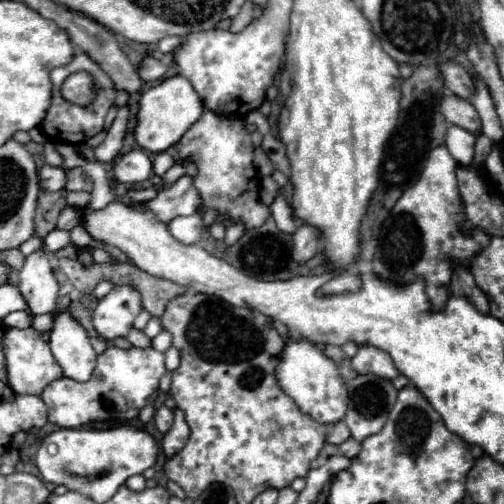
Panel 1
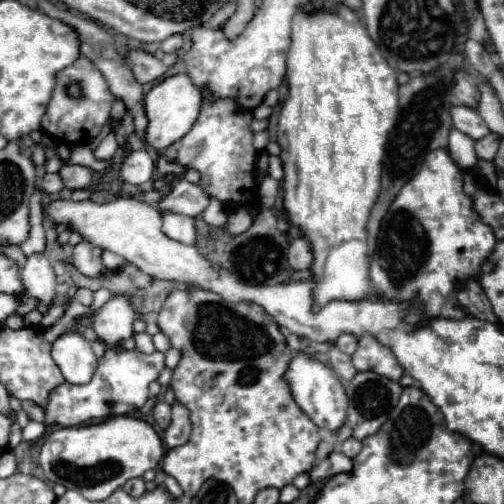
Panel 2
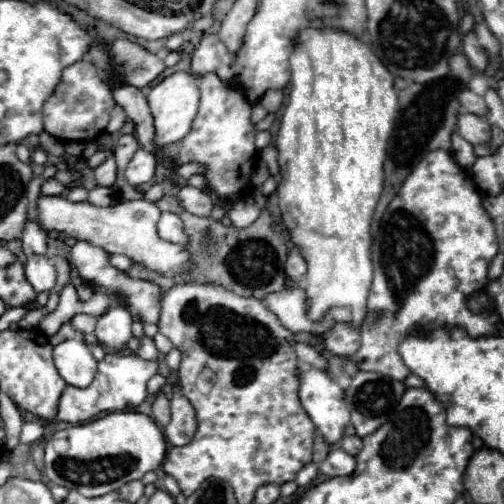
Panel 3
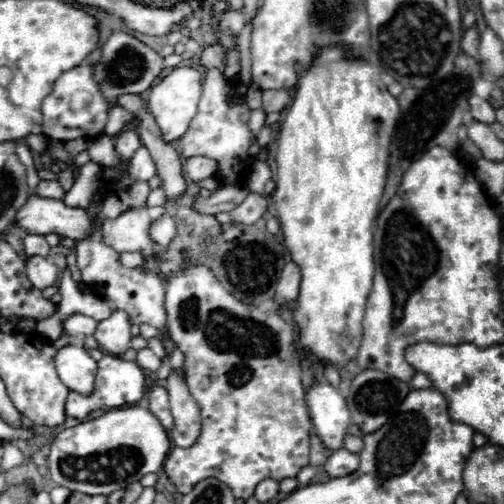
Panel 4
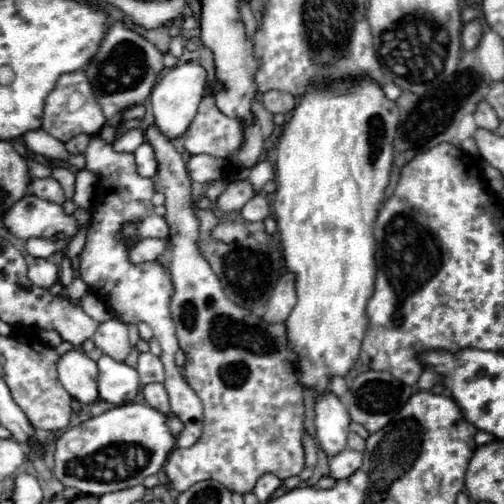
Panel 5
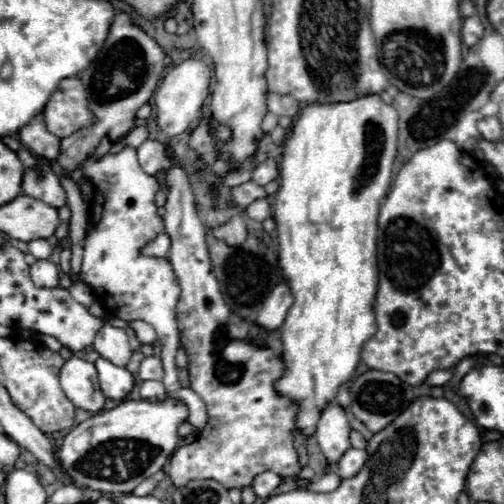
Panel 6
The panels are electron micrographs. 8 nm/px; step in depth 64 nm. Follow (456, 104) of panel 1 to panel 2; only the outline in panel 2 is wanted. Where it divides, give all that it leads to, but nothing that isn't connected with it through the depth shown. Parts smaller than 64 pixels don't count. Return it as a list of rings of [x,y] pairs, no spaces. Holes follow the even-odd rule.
[[[454,106],[450,110],[452,114],[452,124],[456,130],[460,130],[462,134],[470,136],[472,140],[480,140],[484,136],[490,134],[486,122],[480,118],[480,114],[472,108],[466,108],[466,106]]]

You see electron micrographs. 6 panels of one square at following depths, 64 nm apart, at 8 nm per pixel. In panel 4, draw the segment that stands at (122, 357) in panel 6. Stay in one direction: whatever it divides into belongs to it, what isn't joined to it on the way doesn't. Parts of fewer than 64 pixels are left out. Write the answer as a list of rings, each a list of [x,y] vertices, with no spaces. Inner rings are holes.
[[[112,312],[110,318],[98,322],[98,328],[94,332],[94,338],[98,346],[114,356],[122,356],[130,348],[130,320],[126,312]]]

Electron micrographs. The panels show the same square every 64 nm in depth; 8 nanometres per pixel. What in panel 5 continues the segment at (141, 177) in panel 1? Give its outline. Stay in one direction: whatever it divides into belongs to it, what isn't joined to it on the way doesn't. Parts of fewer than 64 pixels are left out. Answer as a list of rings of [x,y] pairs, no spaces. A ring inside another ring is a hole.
[[[144,142],[136,152],[136,166],[138,166],[138,174],[140,176],[146,176],[146,178],[152,178],[156,172],[158,172],[158,162],[156,162],[156,156],[154,156],[154,148]]]

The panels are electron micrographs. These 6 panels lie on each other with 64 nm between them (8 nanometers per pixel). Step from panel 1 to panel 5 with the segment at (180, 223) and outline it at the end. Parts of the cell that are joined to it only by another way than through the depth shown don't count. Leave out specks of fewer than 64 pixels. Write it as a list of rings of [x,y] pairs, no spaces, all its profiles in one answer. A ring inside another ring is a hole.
[[[94,136],[88,150],[86,150],[86,170],[90,170],[98,178],[96,198],[92,204],[92,220],[86,234],[86,244],[80,258],[80,278],[90,286],[90,290],[112,310],[110,314],[126,324],[132,322],[146,322],[152,326],[156,340],[162,346],[162,364],[166,368],[166,392],[170,396],[170,408],[178,418],[186,424],[184,432],[176,438],[176,444],[180,448],[192,446],[200,434],[202,434],[202,402],[192,392],[192,388],[186,384],[184,376],[176,376],[176,364],[174,354],[178,350],[176,340],[176,328],[170,314],[170,300],[172,300],[172,280],[166,266],[160,262],[140,262],[132,264],[128,260],[128,238],[122,232],[124,224],[136,224],[136,240],[144,238],[168,238],[169,228],[162,216],[154,214],[152,194],[154,194],[154,182],[150,178],[144,178],[136,172],[134,154],[116,152],[110,144],[106,144],[100,136]]]

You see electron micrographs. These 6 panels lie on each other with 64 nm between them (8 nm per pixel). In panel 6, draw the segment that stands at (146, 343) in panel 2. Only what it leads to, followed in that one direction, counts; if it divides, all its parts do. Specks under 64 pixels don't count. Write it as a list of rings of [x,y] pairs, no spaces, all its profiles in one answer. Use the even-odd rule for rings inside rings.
[[[148,356],[144,358],[142,366],[140,366],[140,378],[142,380],[162,380],[164,378],[164,370],[162,370],[162,362],[158,356]]]

